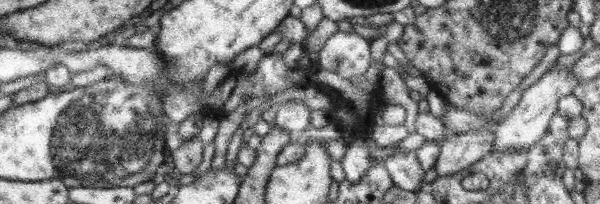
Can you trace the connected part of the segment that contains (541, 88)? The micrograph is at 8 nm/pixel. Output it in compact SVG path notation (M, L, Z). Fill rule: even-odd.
M552 69L534 85L525 89L518 105L492 130L493 147L490 153L522 152L538 144L546 134L552 116L557 112L558 101L572 94L577 85L575 76L571 75L571 69Z

